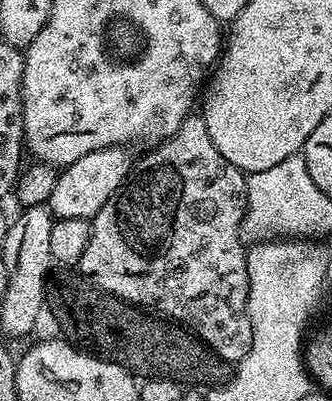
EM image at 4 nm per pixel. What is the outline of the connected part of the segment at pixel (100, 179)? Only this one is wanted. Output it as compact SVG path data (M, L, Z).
M114 146L83 154L75 162L64 165L57 173L55 190L51 190L48 209L58 220L63 218L83 218L92 221L97 211L121 189L131 176L131 160L124 147Z

